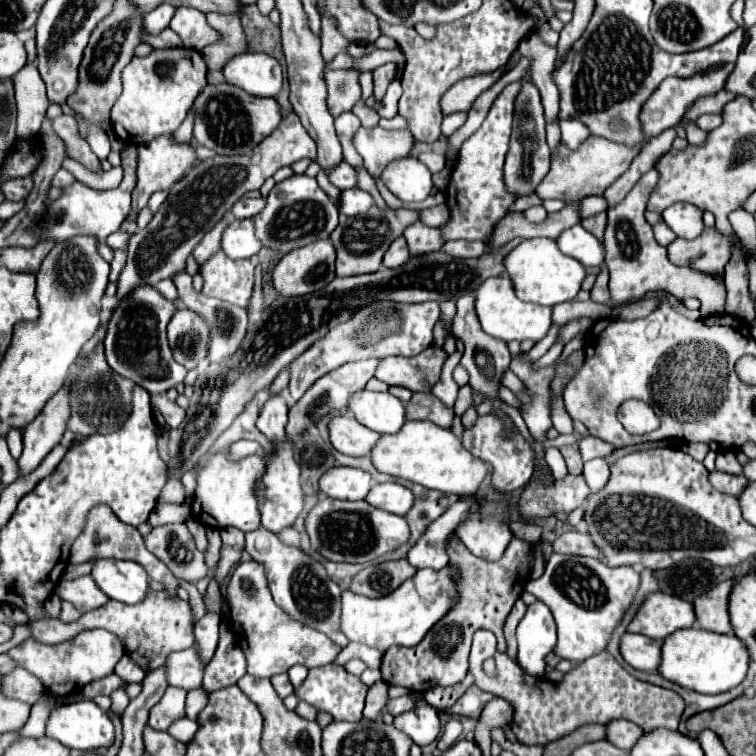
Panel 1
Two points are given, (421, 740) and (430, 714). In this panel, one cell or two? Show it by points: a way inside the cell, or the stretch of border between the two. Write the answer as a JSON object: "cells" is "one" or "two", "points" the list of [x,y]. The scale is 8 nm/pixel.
{"cells":"one","points":[[426,727]]}

